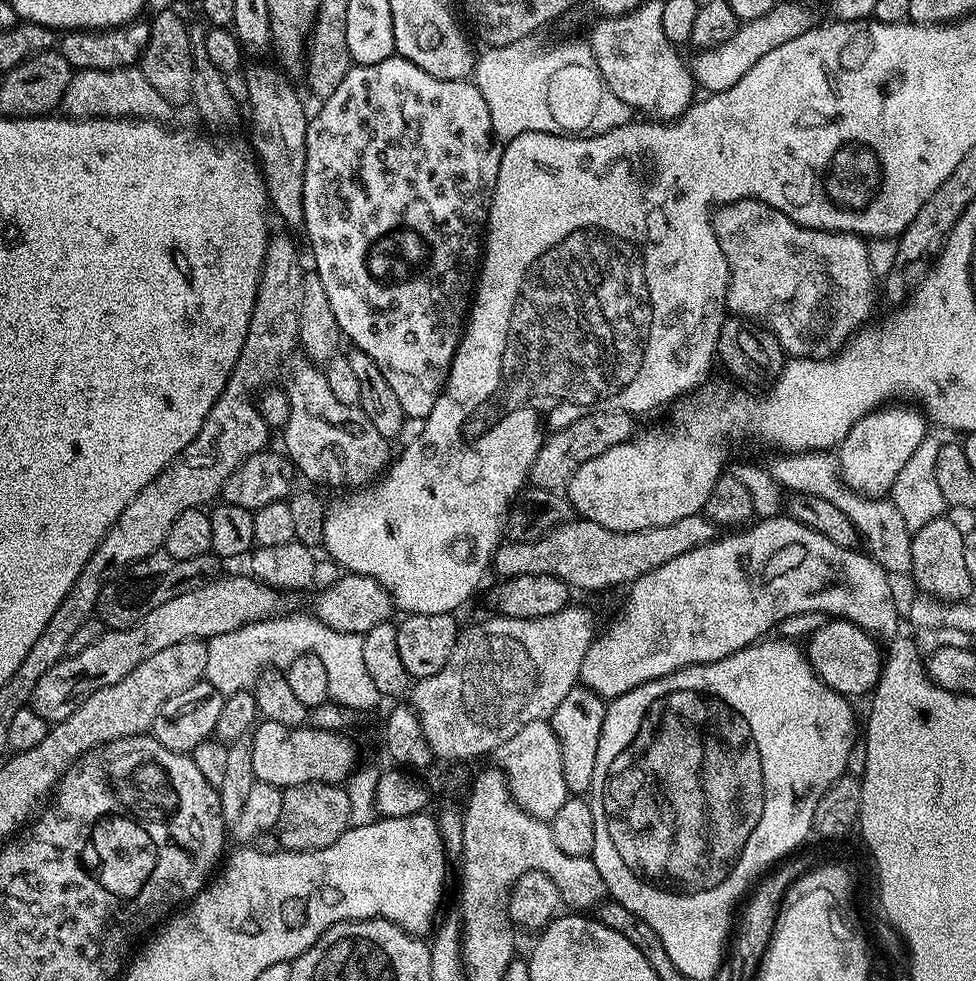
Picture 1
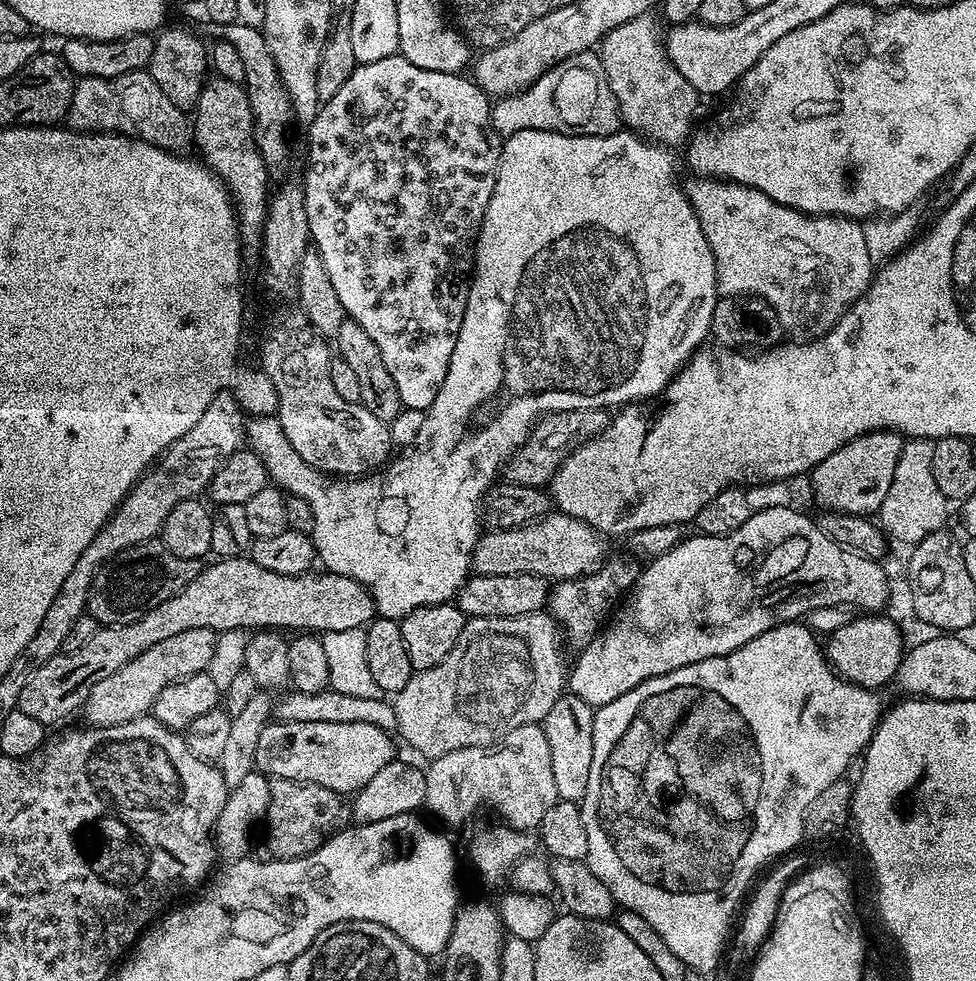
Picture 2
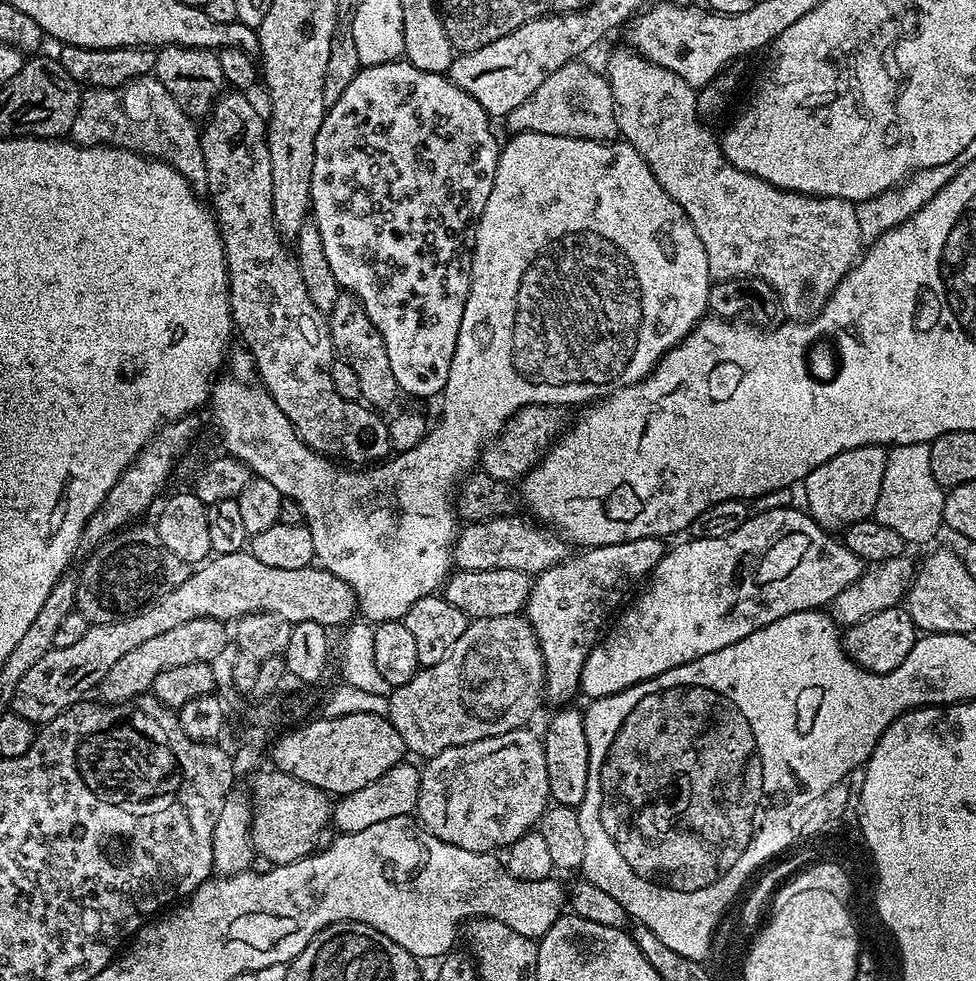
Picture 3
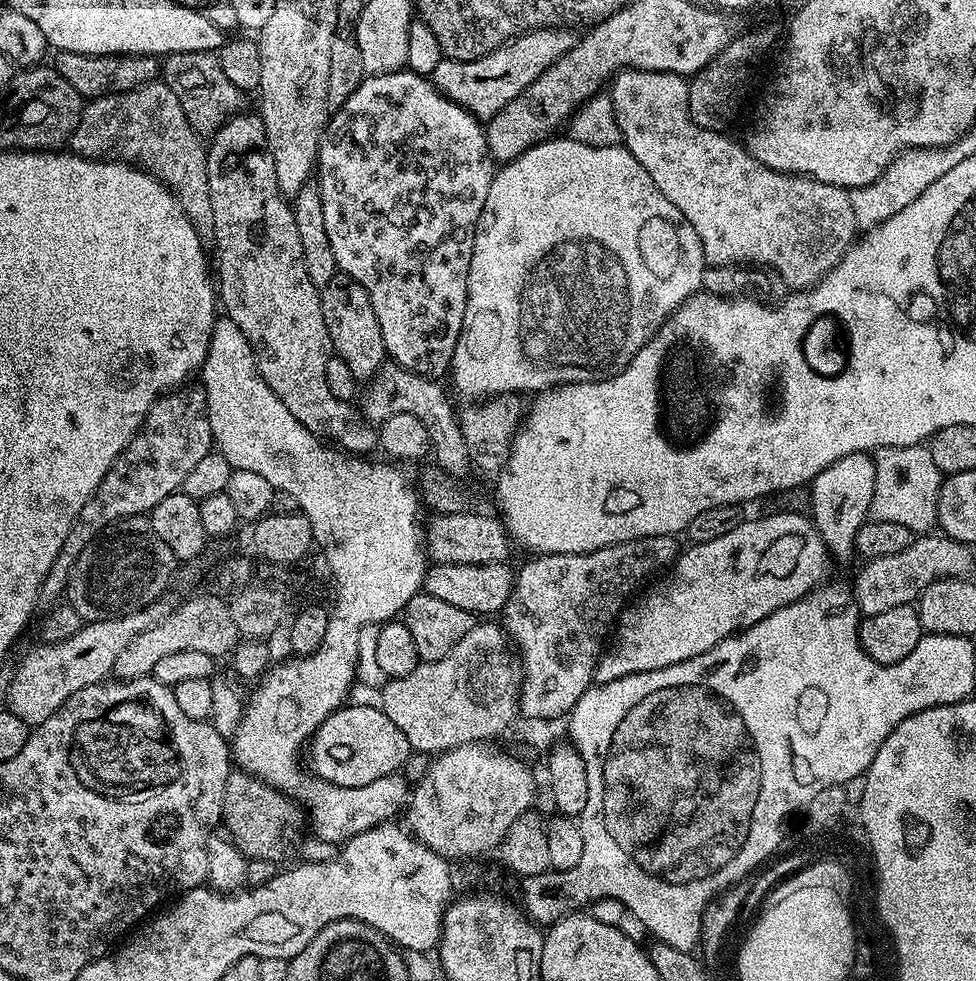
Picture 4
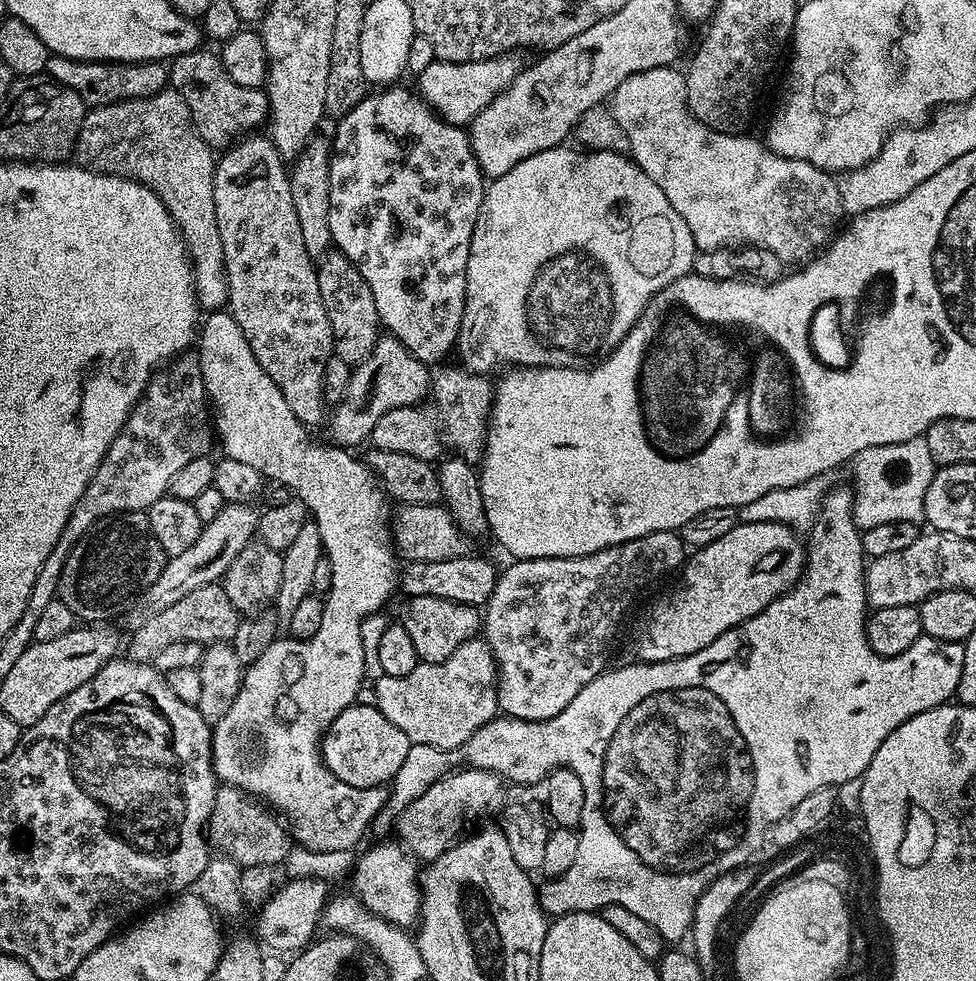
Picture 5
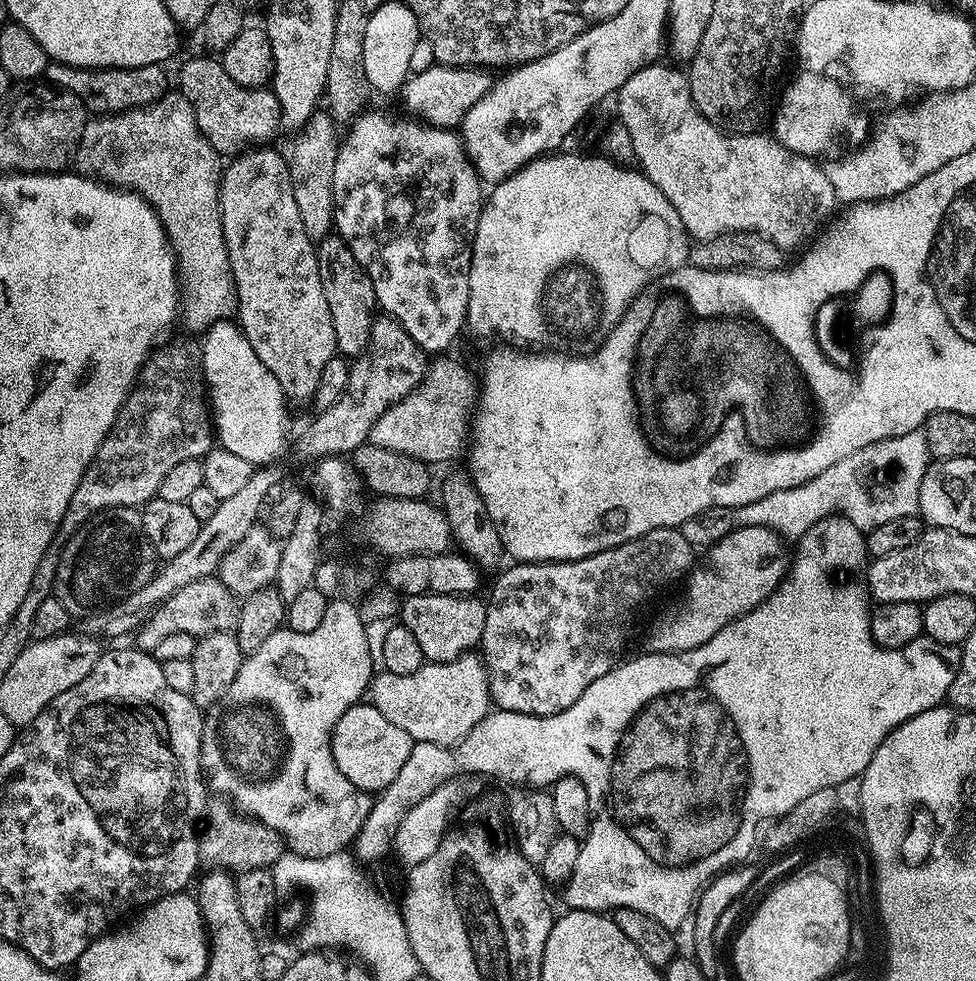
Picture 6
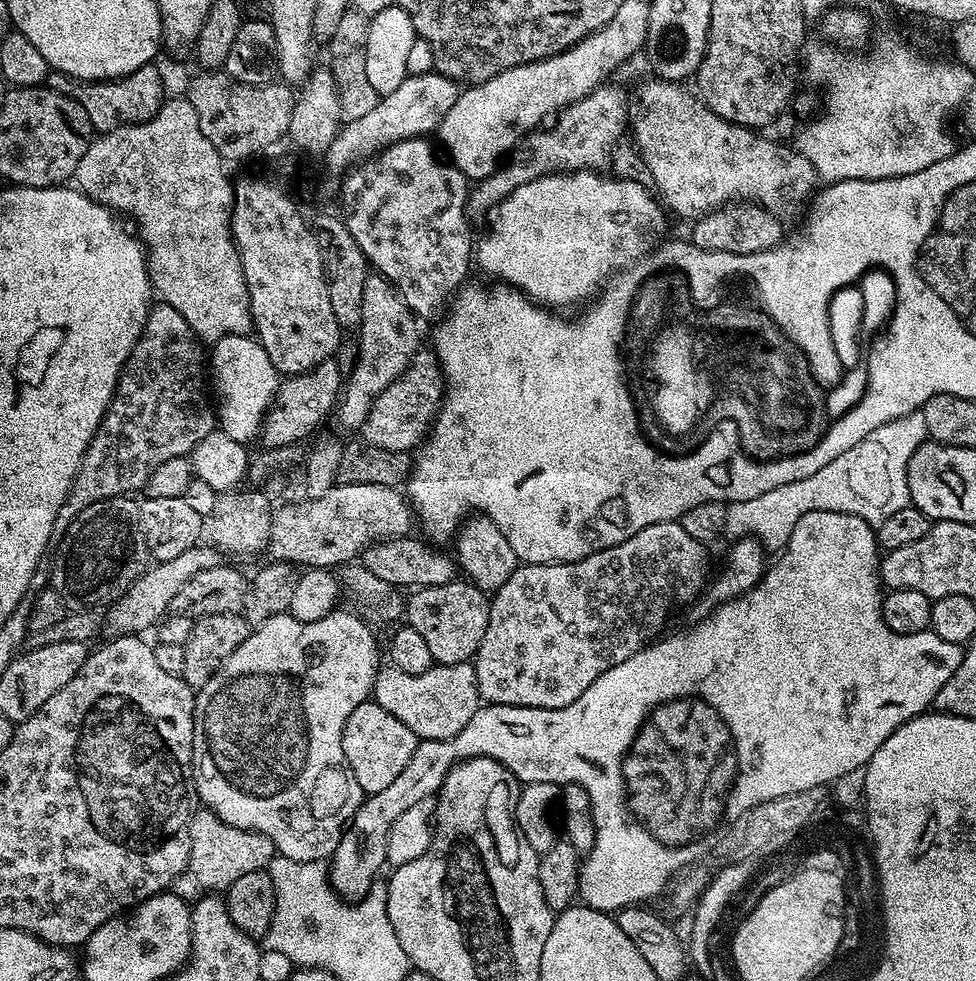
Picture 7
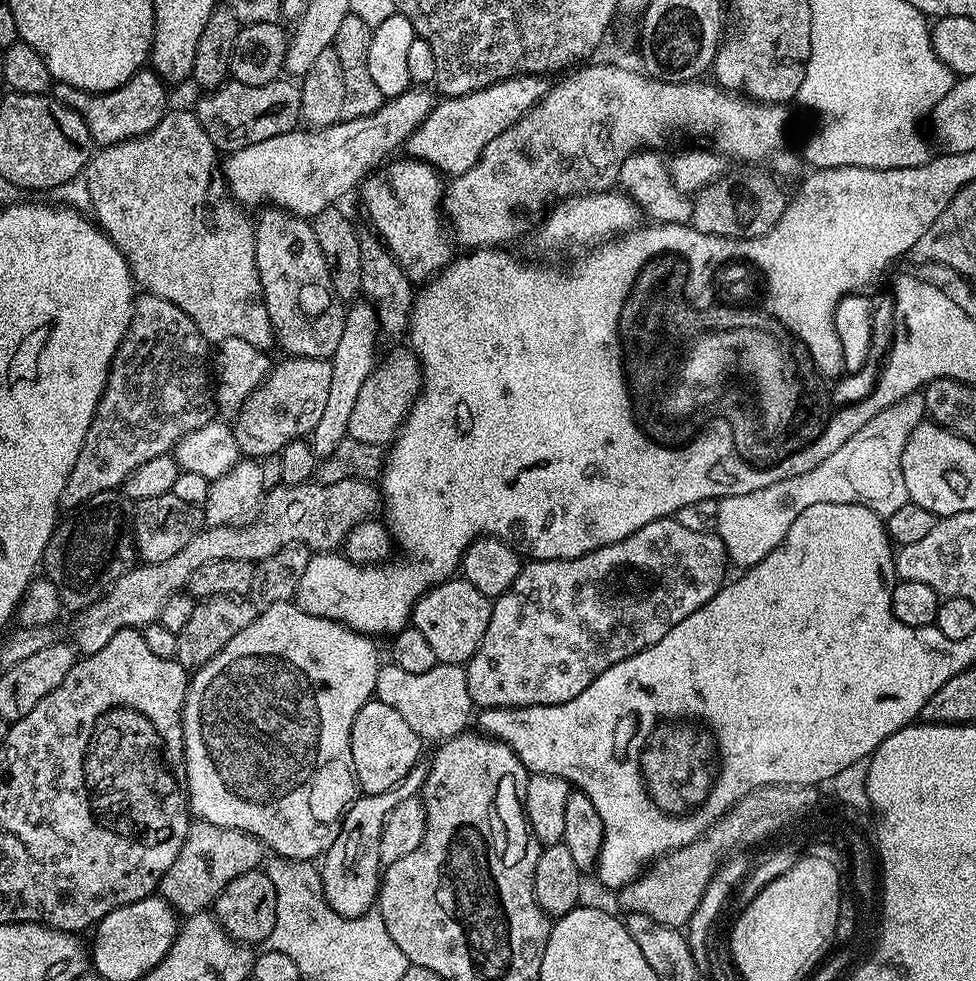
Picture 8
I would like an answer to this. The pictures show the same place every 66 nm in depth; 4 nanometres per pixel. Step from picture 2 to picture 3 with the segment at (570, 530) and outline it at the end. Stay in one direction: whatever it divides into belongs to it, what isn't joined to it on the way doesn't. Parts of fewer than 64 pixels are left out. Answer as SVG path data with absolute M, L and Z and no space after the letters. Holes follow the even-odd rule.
M511 515L465 523L457 531L456 542L452 545L455 567L462 571L509 569L539 574L569 555L569 545L555 531L536 522L527 524L516 519Z

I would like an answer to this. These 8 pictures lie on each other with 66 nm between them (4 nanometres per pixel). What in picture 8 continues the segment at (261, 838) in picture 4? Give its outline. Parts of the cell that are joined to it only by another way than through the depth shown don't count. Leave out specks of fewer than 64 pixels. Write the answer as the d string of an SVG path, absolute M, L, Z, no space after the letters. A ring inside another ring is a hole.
M193 819L186 830L186 842L182 842L178 858L174 858L174 866L162 874L158 894L181 917L207 912L215 905L218 894L222 894L222 890L226 890L234 878L257 871L265 856L266 849L258 838L237 828L214 826L214 822Z

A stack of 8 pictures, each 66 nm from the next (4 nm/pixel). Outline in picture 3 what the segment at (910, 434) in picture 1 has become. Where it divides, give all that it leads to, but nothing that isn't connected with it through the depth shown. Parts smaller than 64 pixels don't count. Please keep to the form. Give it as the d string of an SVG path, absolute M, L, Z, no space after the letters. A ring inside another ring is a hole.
M867 444L834 454L834 458L822 462L802 481L808 515L825 530L843 530L854 522L869 519L878 506L887 461L887 451L881 445Z

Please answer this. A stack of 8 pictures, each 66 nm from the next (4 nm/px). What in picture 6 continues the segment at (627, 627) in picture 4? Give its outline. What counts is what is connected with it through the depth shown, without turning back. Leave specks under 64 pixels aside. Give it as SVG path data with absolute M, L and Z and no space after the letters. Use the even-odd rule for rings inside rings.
M762 526L733 527L726 538L707 549L704 565L693 567L687 577L688 589L677 608L656 620L648 640L654 652L685 652L714 638L722 626L737 620L758 605L780 585L786 575L786 556L780 553L781 537Z

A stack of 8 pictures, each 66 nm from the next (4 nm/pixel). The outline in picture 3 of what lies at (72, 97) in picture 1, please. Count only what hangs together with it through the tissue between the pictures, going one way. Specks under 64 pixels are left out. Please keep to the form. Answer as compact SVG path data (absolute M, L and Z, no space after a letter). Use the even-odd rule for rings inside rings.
M151 75L131 80L117 88L87 89L80 97L78 114L74 117L70 139L73 144L81 144L87 148L93 146L125 148L131 152L138 152L141 156L161 160L174 170L178 170L178 174L187 178L193 189L204 190L208 187L208 175L200 145L201 129L198 124L196 128L196 124L197 121L186 115L182 106L178 106L178 102L174 102L174 98L170 98L170 90L166 90L166 86L162 86L162 82L158 82L155 75Z

